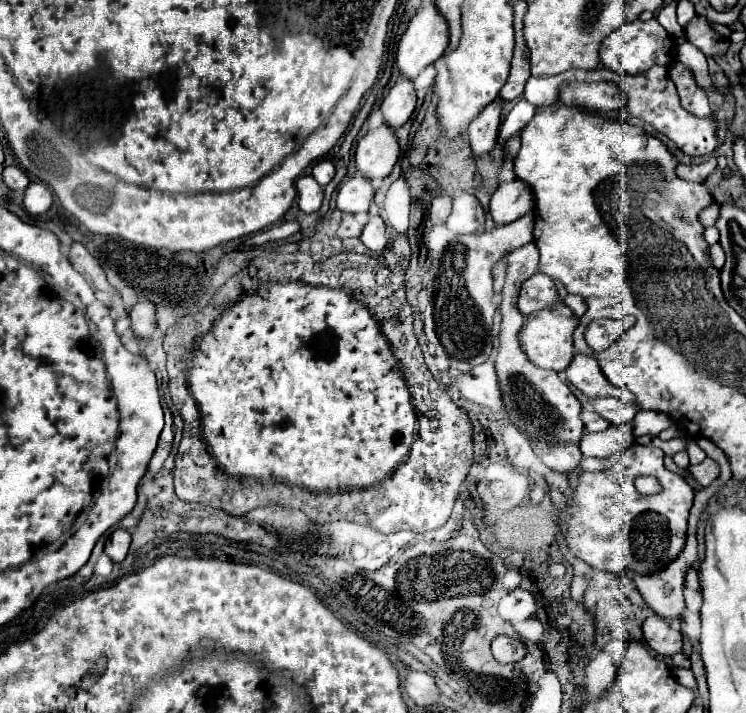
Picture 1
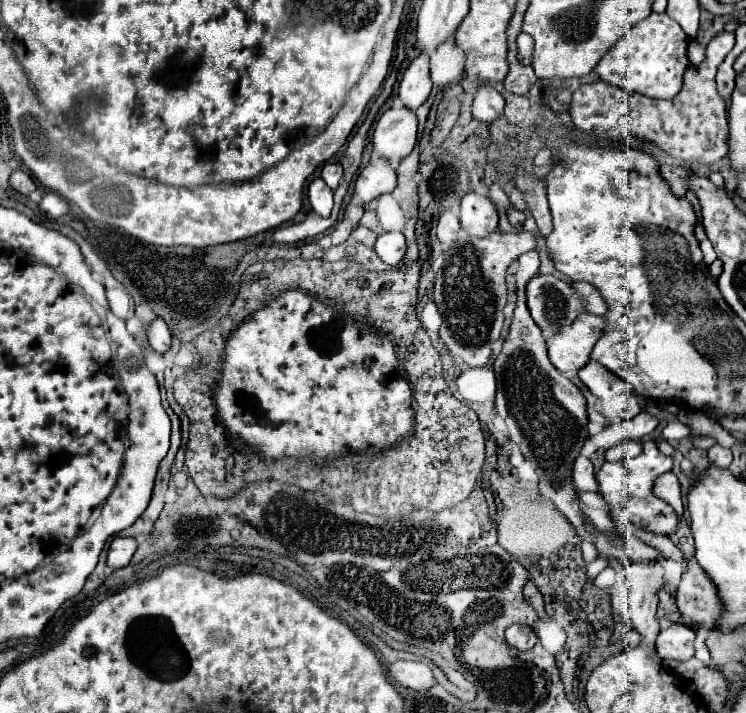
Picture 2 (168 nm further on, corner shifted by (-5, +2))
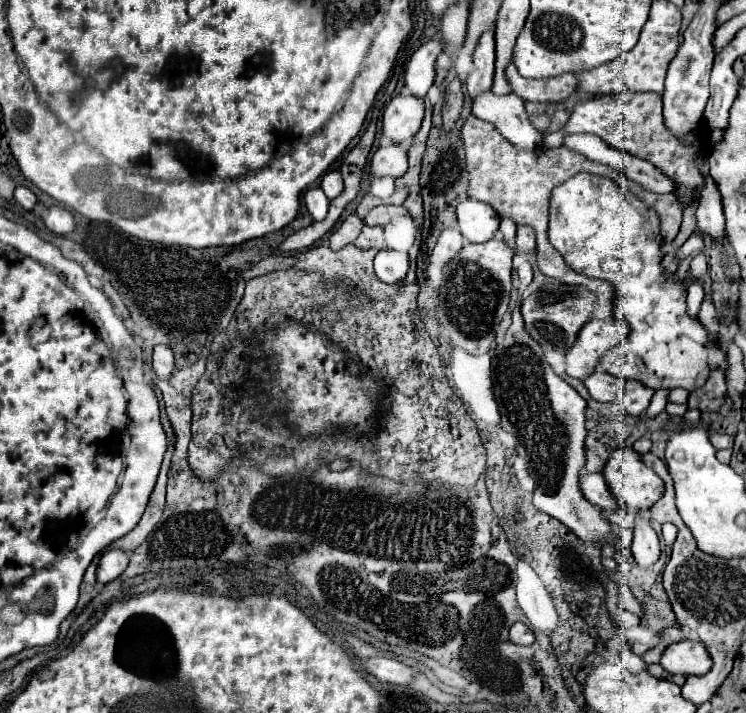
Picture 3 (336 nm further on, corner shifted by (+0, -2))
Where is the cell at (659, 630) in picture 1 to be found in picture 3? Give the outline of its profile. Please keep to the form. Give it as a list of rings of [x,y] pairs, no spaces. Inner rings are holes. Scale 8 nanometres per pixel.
[[[682,640],[666,648],[660,664],[670,674],[704,676],[708,674],[708,668],[712,668],[712,658],[702,642]]]

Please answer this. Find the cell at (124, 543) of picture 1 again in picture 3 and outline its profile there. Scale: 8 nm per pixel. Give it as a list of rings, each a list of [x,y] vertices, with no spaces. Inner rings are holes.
[[[108,550],[102,554],[98,564],[98,582],[108,584],[116,580],[128,566],[128,554],[122,550]]]

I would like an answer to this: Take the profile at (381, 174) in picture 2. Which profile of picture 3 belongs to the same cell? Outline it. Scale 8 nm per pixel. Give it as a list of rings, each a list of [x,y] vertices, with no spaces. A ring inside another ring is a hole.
[[[386,142],[372,156],[372,166],[370,166],[372,178],[380,176],[400,178],[404,176],[406,170],[408,170],[408,148],[402,144]]]

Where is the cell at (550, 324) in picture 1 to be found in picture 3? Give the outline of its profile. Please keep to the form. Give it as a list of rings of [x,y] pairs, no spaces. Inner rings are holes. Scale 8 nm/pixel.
[[[622,318],[590,320],[566,354],[566,374],[578,380],[588,378],[600,364],[600,358],[628,338],[628,330],[630,326]]]

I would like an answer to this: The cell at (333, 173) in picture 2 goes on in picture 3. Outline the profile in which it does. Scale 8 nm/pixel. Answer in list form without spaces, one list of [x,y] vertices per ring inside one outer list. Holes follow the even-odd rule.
[[[332,170],[332,172],[324,174],[324,178],[322,178],[320,186],[322,186],[324,194],[326,194],[330,200],[334,200],[334,198],[336,198],[336,196],[340,196],[340,194],[342,194],[342,190],[344,190],[342,174],[340,174],[338,170]]]

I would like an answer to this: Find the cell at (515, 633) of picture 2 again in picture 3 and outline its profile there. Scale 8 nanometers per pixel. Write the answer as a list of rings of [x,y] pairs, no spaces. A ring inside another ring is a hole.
[[[516,622],[516,624],[510,628],[510,640],[512,640],[514,644],[528,646],[528,644],[532,644],[532,642],[536,640],[536,636],[534,636],[534,632],[532,632],[526,624]]]

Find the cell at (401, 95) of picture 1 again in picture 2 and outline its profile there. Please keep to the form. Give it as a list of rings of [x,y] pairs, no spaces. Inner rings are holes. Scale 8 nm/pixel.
[[[417,56],[403,74],[399,84],[399,102],[409,106],[409,110],[417,110],[431,92],[431,78],[429,78],[429,56]]]

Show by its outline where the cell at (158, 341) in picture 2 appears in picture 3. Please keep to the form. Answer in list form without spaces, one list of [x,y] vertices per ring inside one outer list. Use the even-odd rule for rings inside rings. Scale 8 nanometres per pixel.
[[[156,346],[154,348],[154,372],[160,380],[168,380],[174,372],[174,354],[168,346]]]

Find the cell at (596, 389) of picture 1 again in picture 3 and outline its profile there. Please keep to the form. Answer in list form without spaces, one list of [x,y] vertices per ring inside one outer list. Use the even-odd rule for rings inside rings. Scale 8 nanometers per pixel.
[[[596,370],[592,376],[584,380],[584,384],[590,396],[598,402],[614,402],[624,392],[624,380],[604,370]]]

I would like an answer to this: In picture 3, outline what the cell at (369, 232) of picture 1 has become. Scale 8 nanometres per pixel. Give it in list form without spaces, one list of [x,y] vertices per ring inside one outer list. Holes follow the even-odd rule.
[[[382,250],[374,258],[376,276],[386,284],[400,284],[408,272],[408,254],[396,250]]]

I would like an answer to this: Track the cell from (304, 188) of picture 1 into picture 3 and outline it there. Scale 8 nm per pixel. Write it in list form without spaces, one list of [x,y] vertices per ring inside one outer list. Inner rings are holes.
[[[310,188],[304,196],[304,202],[306,202],[306,208],[308,208],[308,212],[312,214],[314,220],[324,220],[326,218],[328,198],[322,192],[322,188]]]

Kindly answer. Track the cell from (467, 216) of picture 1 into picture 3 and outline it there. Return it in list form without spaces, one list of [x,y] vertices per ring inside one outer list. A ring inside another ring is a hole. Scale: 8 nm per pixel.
[[[468,198],[456,208],[456,214],[460,230],[468,242],[488,242],[494,238],[500,226],[500,216],[496,210],[478,200]]]

